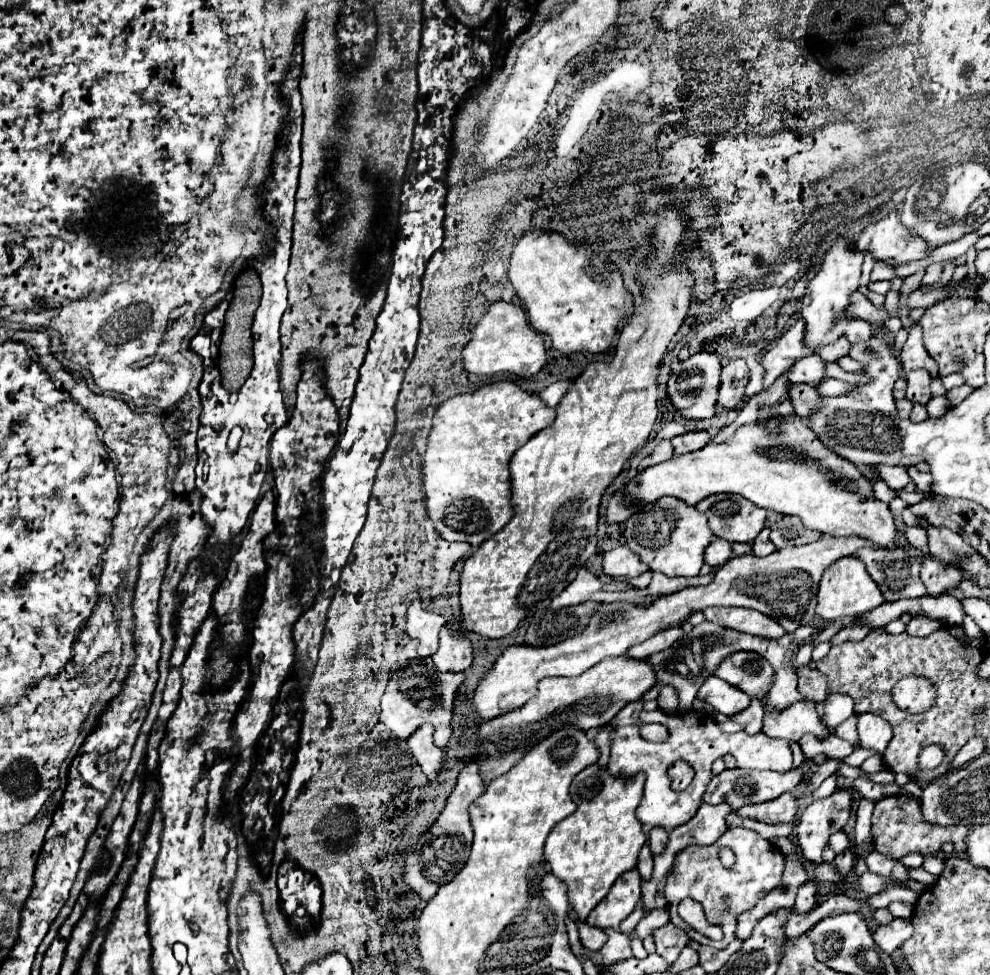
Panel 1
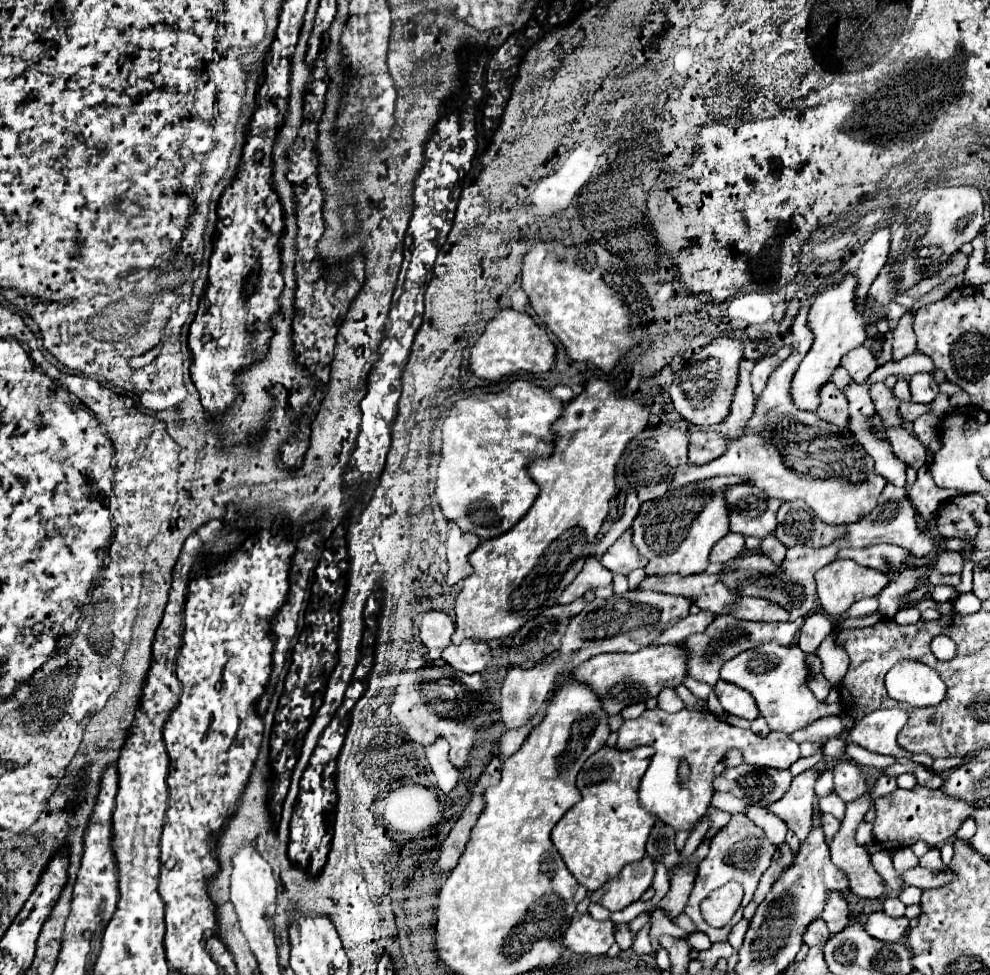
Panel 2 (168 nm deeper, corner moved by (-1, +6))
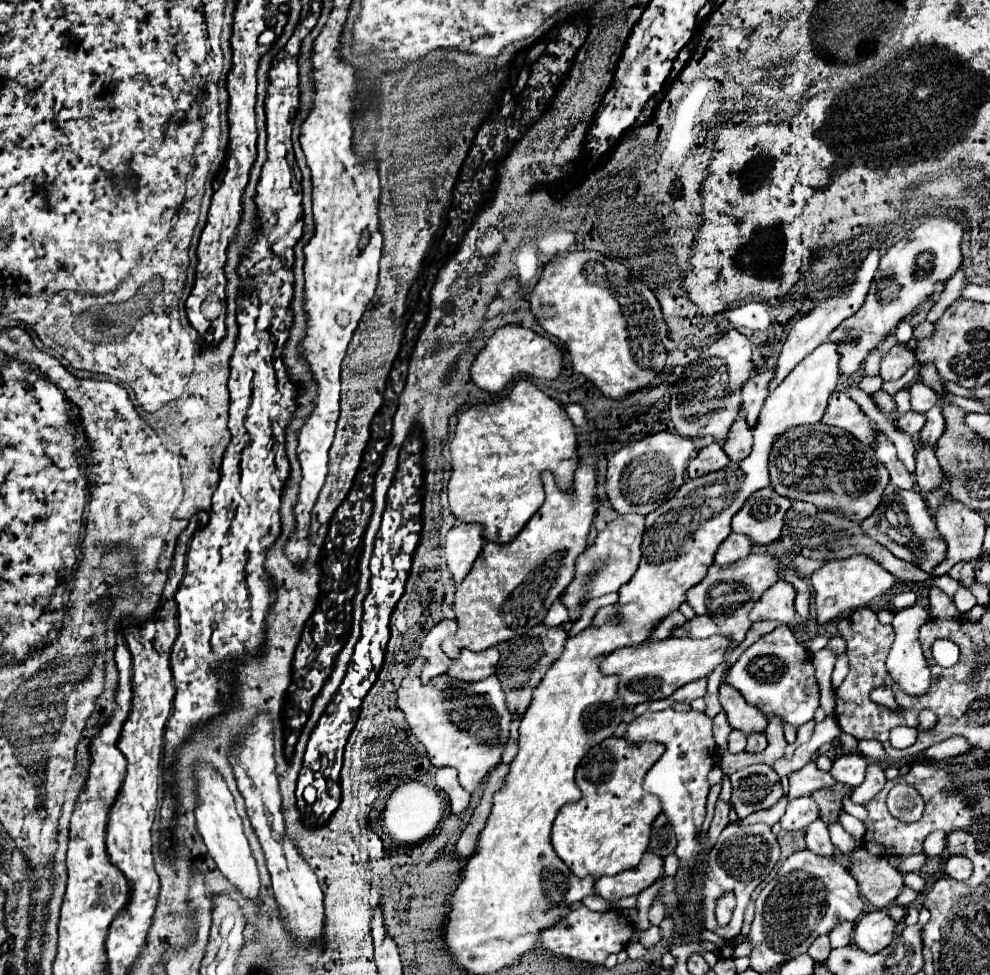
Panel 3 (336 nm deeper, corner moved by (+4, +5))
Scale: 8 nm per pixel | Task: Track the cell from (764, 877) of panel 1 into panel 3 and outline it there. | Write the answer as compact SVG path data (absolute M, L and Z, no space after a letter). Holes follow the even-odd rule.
M729 824L721 832L721 836L717 838L715 846L709 852L709 864L707 864L707 870L705 870L705 886L703 886L705 928L717 932L721 938L733 940L741 932L743 910L747 908L753 890L773 872L775 864L779 862L779 856L781 856L779 842L777 842L775 834L771 832L771 826L767 826L767 824L751 824L751 826ZM723 892L735 892L735 896L739 896L739 904L737 904L737 908L733 912L733 918L727 926L719 926L717 920L715 920L715 902L717 902L717 898L721 898Z

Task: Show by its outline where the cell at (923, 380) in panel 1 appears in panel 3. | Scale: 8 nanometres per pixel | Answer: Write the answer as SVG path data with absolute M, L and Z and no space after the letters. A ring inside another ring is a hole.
M915 382L909 388L909 392L911 392L911 410L919 412L919 414L929 412L939 400L935 390L927 390L927 386L921 386L921 382Z

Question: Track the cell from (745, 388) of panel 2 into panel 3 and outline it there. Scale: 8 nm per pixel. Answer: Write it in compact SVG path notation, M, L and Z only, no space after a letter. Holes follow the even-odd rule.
M741 412L737 422L731 426L731 434L723 444L723 450L731 462L741 462L743 458L747 458L751 448L753 448L753 434L747 422L743 422L743 412Z

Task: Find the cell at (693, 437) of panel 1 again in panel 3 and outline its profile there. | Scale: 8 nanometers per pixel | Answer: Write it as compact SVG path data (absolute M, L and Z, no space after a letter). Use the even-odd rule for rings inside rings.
M713 442L711 446L705 446L699 450L699 456L689 462L687 472L689 472L689 478L699 478L709 472L723 470L723 468L727 468L727 464L729 464L727 454L723 452L723 448L717 442Z

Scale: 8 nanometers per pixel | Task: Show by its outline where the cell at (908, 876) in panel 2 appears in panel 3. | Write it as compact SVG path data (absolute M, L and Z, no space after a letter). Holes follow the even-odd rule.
M951 856L943 864L943 874L955 880L967 880L973 874L973 864L967 856Z

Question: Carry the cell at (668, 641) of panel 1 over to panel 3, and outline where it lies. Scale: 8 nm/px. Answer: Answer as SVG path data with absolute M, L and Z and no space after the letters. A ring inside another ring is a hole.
M705 614L705 616L695 616L693 620L689 620L685 626L675 630L673 636L677 636L677 638L709 638L713 634L717 634L717 624Z

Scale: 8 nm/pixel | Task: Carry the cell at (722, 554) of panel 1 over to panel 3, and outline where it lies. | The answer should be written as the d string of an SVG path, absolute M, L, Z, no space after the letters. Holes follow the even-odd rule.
M731 534L729 538L725 538L725 542L719 546L717 554L715 554L715 564L719 566L727 566L731 562L737 562L741 558L747 558L751 554L751 540L745 534Z

